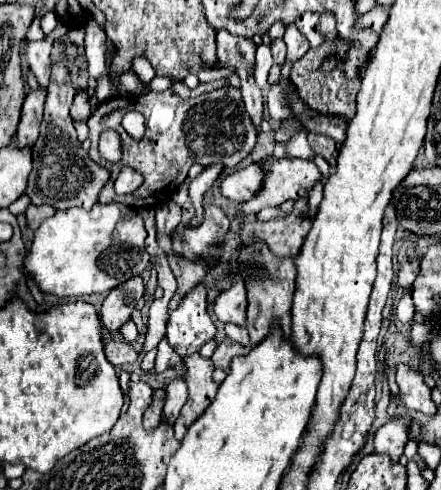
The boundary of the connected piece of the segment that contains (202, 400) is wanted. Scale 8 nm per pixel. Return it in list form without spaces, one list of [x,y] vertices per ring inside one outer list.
[[[198,352],[190,354],[184,358],[188,374],[186,374],[186,384],[188,384],[188,402],[184,404],[176,424],[174,424],[174,436],[178,442],[182,442],[184,432],[188,426],[202,416],[202,412],[210,406],[210,402],[216,396],[218,384],[212,380],[214,364],[210,358],[202,358]]]

